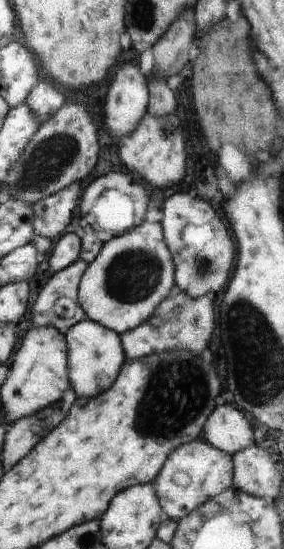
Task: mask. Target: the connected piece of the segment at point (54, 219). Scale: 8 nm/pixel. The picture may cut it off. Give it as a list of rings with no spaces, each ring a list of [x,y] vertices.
[[[71,183],[64,190],[38,201],[33,206],[33,231],[35,236],[55,239],[63,233],[71,219],[77,215],[81,197],[81,183]]]

